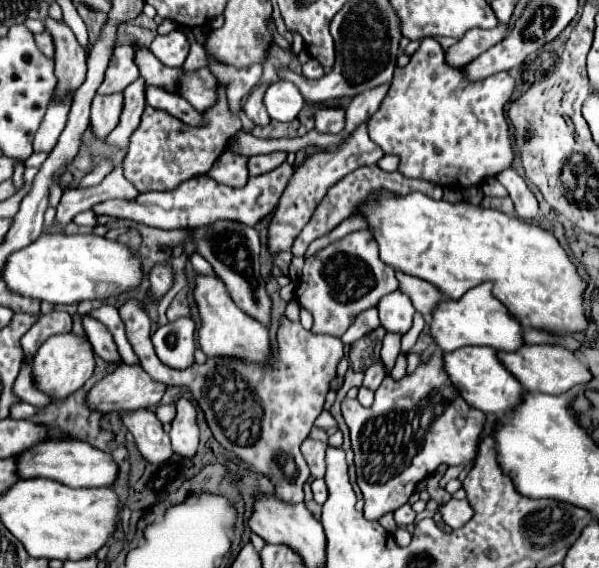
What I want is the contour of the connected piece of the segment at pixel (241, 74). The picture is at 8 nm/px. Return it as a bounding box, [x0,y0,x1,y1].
[209,59,261,113]

